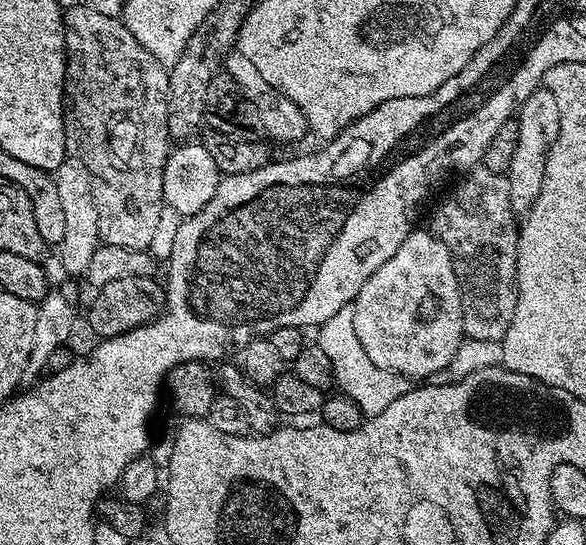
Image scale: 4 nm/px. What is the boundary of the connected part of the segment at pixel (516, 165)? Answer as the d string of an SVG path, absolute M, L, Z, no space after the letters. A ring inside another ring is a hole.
M539 87L524 99L518 108L516 118L519 123L519 142L512 156L508 172L510 179L510 198L515 214L529 214L532 203L536 203L536 195L540 195L540 187L544 187L544 167L548 167L548 155L552 151L552 143L556 143L556 135L560 135L560 107L556 104L556 95L545 87Z

